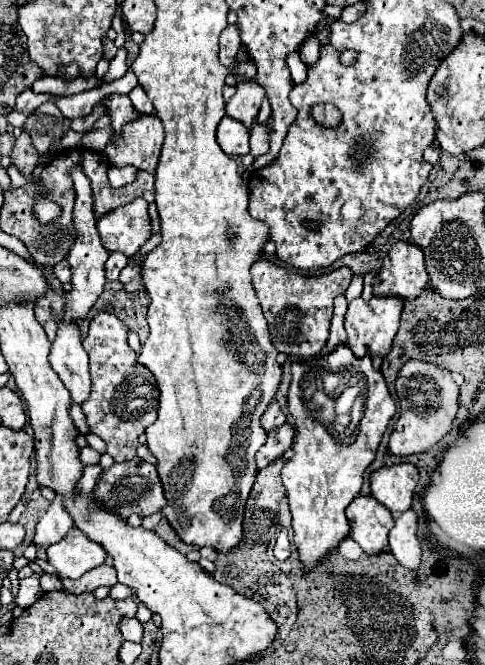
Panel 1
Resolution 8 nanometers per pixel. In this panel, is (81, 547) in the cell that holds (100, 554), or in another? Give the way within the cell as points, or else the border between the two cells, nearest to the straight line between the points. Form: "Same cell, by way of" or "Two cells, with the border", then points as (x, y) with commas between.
Same cell, by way of (91, 548)

